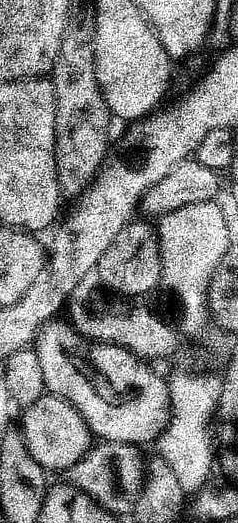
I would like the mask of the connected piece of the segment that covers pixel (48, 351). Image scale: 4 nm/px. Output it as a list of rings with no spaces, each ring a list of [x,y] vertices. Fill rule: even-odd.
[[[70,322],[58,323],[50,328],[51,335],[43,333],[37,339],[37,352],[41,358],[44,378],[42,386],[46,394],[56,395],[74,405],[81,417],[85,417],[96,440],[136,445],[154,444],[172,419],[168,380],[164,376],[159,376],[150,362],[142,361],[133,352],[117,344],[90,343],[80,338]]]

